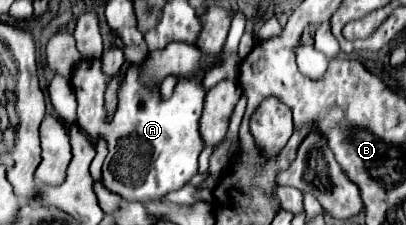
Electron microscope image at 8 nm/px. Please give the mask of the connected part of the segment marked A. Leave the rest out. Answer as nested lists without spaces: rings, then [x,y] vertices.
[[[84,60],[72,74],[72,88],[78,98],[78,124],[82,128],[82,122],[88,120],[94,124],[90,130],[90,138],[96,138],[104,134],[108,142],[108,156],[104,160],[104,172],[102,172],[102,182],[104,186],[118,194],[124,200],[132,202],[156,202],[162,200],[166,194],[180,190],[184,184],[190,182],[190,176],[196,174],[198,170],[198,156],[204,148],[204,140],[200,134],[200,118],[204,112],[204,100],[206,100],[206,88],[202,86],[204,80],[204,70],[196,70],[192,76],[178,76],[178,84],[174,88],[174,94],[168,100],[158,98],[158,88],[154,90],[144,90],[142,84],[138,82],[138,72],[136,66],[132,66],[126,72],[124,84],[118,92],[118,110],[114,114],[114,120],[110,124],[104,122],[104,92],[108,86],[110,76],[102,76],[102,68],[98,68],[98,60]]]

